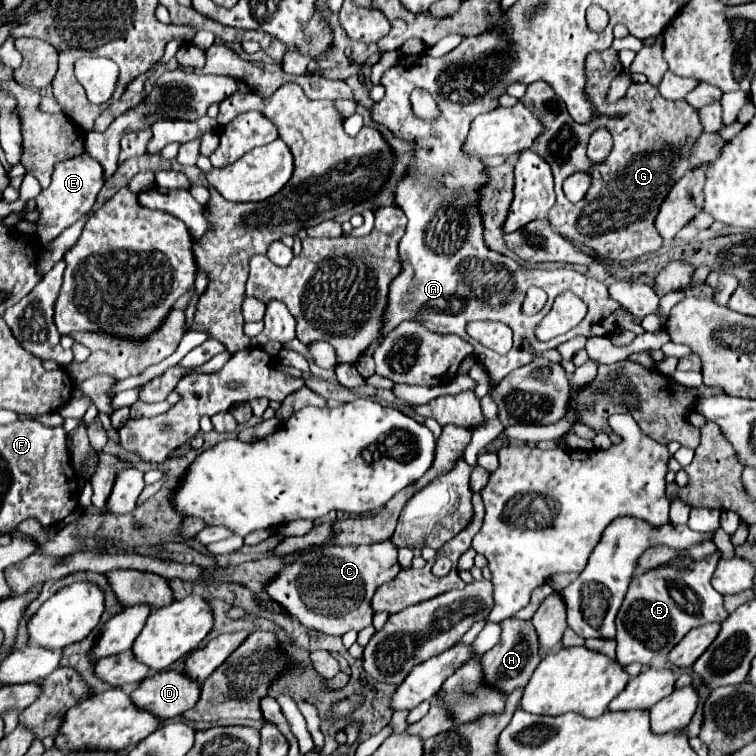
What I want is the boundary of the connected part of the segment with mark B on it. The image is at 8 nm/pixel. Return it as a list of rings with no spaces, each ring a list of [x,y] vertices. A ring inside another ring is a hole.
[[[721,553],[693,561],[691,567],[657,567],[643,575],[635,575],[629,585],[627,597],[617,613],[617,661],[629,665],[633,661],[641,665],[651,665],[667,653],[695,627],[707,623],[721,623],[729,617],[723,609],[723,595],[711,585],[713,571],[717,567]]]

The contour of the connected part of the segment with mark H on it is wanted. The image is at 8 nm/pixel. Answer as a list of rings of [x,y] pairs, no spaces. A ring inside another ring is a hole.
[[[509,617],[509,619],[503,619],[499,625],[503,629],[501,641],[489,653],[485,653],[485,659],[481,661],[481,665],[483,665],[485,677],[489,679],[489,683],[493,683],[495,687],[501,687],[501,691],[505,693],[513,693],[515,689],[523,689],[527,685],[531,673],[541,661],[539,639],[537,639],[537,631],[531,621]]]

